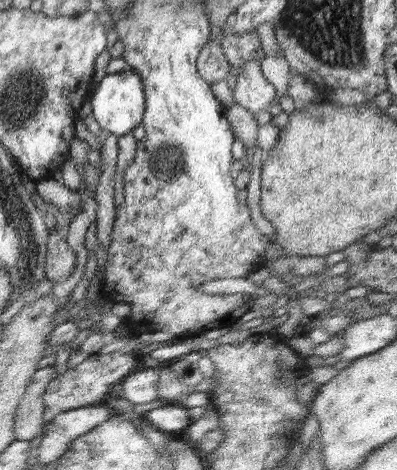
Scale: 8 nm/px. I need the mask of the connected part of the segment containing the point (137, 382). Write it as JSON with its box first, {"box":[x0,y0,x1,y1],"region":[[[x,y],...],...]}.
{"box":[120,368,160,405],"region":[[[156,368],[126,376],[120,383],[124,398],[134,405],[146,404],[146,402],[158,399],[159,372],[160,370]]]}

